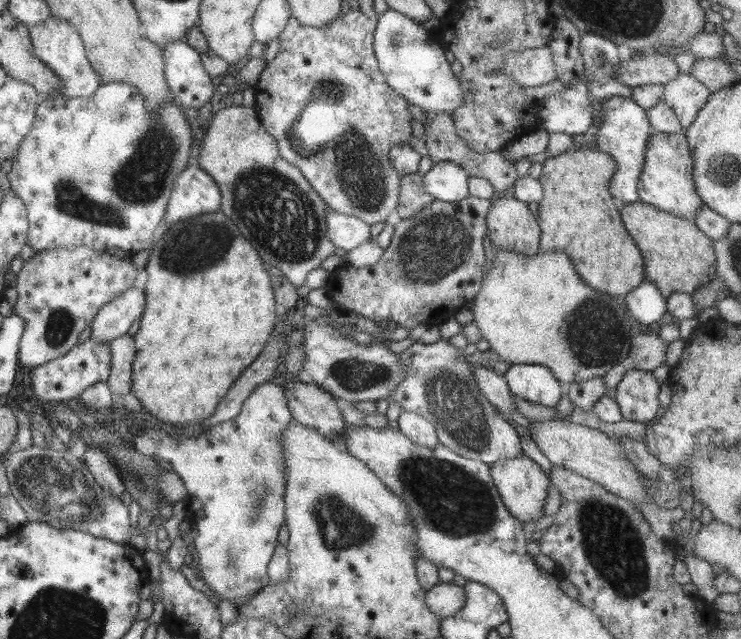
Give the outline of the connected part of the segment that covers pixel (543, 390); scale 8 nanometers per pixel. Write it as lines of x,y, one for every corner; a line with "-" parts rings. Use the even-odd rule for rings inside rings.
537,364
510,365
502,376
512,396
541,406
554,407
565,390
547,367

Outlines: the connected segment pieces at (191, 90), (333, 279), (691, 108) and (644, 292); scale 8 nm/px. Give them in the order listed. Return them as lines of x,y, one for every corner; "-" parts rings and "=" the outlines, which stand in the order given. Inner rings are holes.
184,40
165,43
162,59
163,76
165,77
167,86
176,99
175,102
177,102
177,104
197,109
209,101
218,101
215,91
216,80
203,70
199,53
190,46
187,46
187,43
=
469,194
453,203
433,199
422,212
393,226
390,243
373,266
354,269
351,265
341,264
329,273
324,286
325,295
341,313
363,316
373,322
391,320
409,329
423,323
438,326
456,310
470,310
471,300
479,291
484,272
482,244
490,202
491,199
480,200
=
681,72
665,82
662,89
663,102
675,113
681,132
684,132
697,116
697,111
707,102
710,90
691,74
=
646,280
640,286
627,292
623,300
634,324
641,323
648,326
658,322
666,311
665,299
657,288

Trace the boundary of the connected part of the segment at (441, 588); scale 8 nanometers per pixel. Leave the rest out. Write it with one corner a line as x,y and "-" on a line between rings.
440,582
425,591
424,601
431,613
440,619
445,619
461,610
461,606
465,604
465,593
463,587
453,585
452,582

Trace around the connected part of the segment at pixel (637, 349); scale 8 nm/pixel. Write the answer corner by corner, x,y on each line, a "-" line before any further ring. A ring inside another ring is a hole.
646,331
631,337
631,348
628,357
633,360
635,369
650,372
664,363
667,343
661,340
658,333

